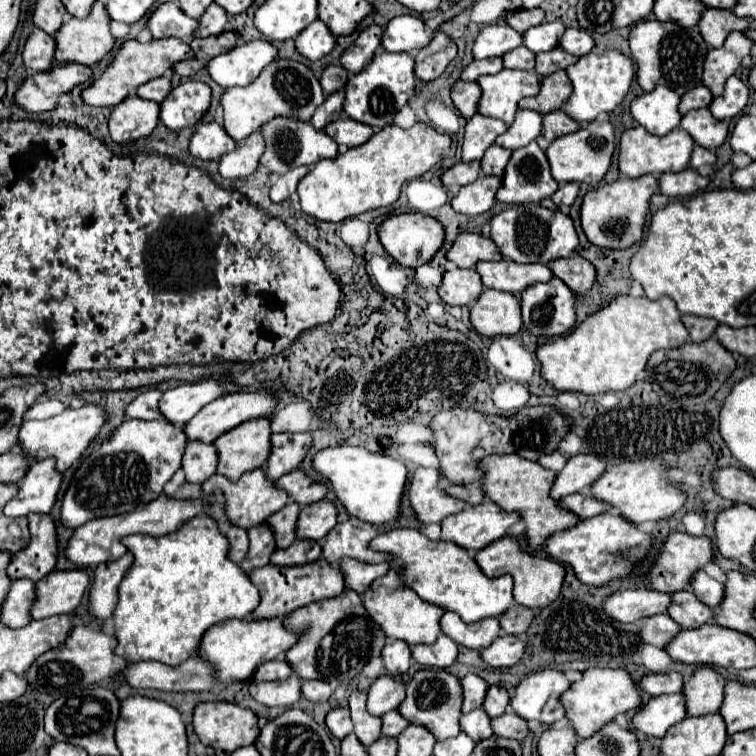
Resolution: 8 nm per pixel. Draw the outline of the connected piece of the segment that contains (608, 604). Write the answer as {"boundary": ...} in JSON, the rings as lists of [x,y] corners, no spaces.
{"boundary":[[[625,589],[607,597],[603,609],[609,617],[623,623],[633,623],[645,617],[667,613],[671,595],[653,589]]]}

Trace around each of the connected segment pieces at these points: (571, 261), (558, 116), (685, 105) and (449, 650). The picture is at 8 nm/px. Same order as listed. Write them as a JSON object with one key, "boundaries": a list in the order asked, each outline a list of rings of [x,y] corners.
{"boundaries":[[[[577,253],[571,257],[563,257],[563,259],[555,259],[547,265],[553,275],[557,275],[559,279],[563,279],[563,283],[573,291],[573,293],[585,293],[591,289],[593,281],[595,281],[595,269],[589,261],[585,261],[583,257],[579,257]]],[[[557,109],[557,111],[551,111],[551,113],[545,113],[543,115],[543,137],[551,143],[553,139],[561,137],[561,135],[567,135],[567,133],[573,133],[579,129],[579,123],[573,121],[565,111]]],[[[697,85],[695,89],[687,91],[683,97],[681,97],[681,103],[679,103],[679,113],[685,115],[693,109],[701,109],[701,107],[707,107],[711,103],[713,95],[711,91],[705,87],[705,85]]],[[[439,635],[439,639],[431,645],[415,645],[411,647],[411,651],[417,663],[431,669],[447,669],[457,661],[459,655],[457,643],[447,635]]]]}

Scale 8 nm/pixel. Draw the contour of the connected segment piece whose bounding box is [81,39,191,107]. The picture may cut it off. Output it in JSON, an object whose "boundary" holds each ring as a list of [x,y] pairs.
{"boundary":[[[161,39],[161,41],[149,41],[149,43],[139,43],[139,41],[125,41],[119,51],[115,53],[113,61],[107,65],[103,75],[95,79],[89,87],[81,91],[81,97],[87,105],[95,107],[115,107],[121,103],[131,91],[135,91],[139,85],[147,83],[149,79],[161,77],[165,71],[171,69],[173,63],[189,59],[191,57],[191,47],[183,43],[181,39]]]}

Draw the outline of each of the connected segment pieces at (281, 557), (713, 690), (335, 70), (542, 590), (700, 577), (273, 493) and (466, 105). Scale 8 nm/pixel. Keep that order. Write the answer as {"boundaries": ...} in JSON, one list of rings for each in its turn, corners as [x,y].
{"boundaries":[[[[297,539],[291,547],[287,549],[277,549],[271,555],[271,563],[273,565],[281,565],[281,567],[289,567],[289,565],[305,565],[311,561],[317,561],[323,553],[321,543],[315,543],[311,539]]],[[[699,667],[691,679],[683,683],[687,715],[715,713],[723,701],[725,679],[713,667]]],[[[327,65],[323,69],[323,75],[321,75],[321,87],[325,91],[325,95],[331,95],[333,91],[345,87],[347,83],[347,71],[341,67],[341,65]]],[[[509,535],[491,543],[491,547],[485,547],[483,551],[479,551],[475,555],[475,561],[487,577],[499,577],[509,573],[515,579],[515,589],[513,589],[515,603],[531,607],[531,609],[541,609],[551,605],[559,597],[563,579],[565,579],[565,567],[559,561],[553,561],[549,557],[543,559],[543,557],[527,553],[523,547],[519,547],[519,541]]],[[[703,569],[695,573],[695,579],[693,579],[691,587],[693,587],[693,593],[697,595],[697,599],[711,609],[717,609],[721,605],[723,597],[725,597],[723,585],[719,581],[711,579]]],[[[253,469],[253,471],[247,471],[239,481],[229,481],[225,479],[223,475],[215,473],[213,477],[209,477],[205,483],[203,483],[203,493],[215,493],[215,491],[221,491],[225,495],[225,501],[227,501],[227,515],[231,519],[233,525],[239,525],[243,529],[247,527],[253,527],[257,523],[263,523],[269,515],[273,515],[275,511],[283,509],[289,501],[289,495],[285,495],[283,489],[275,487],[273,481],[269,481],[265,477],[265,471],[263,469]]],[[[459,79],[451,89],[451,99],[465,119],[471,119],[475,115],[479,97],[481,97],[481,87],[477,83],[467,83]]]]}

